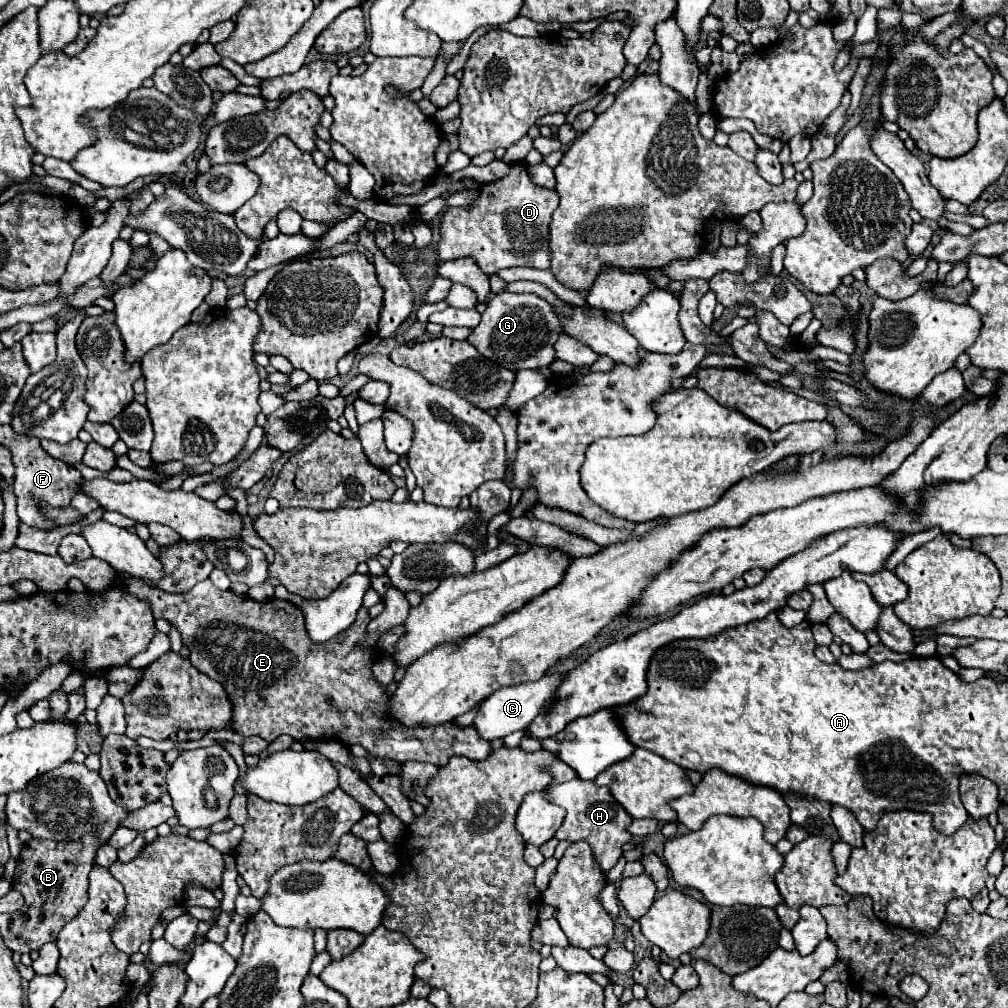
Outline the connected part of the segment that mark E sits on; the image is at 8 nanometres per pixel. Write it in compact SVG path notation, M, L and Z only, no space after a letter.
M132 580L128 590L150 602L154 618L168 620L182 634L182 644L190 650L190 664L204 672L208 678L224 684L228 700L232 700L232 730L242 736L260 736L274 742L280 734L290 734L294 740L316 738L316 740L336 740L344 746L362 744L376 758L390 758L398 762L418 760L436 766L448 764L452 756L466 756L470 760L484 760L490 754L490 744L486 744L474 730L474 726L458 728L452 722L442 726L418 726L406 728L396 720L386 716L388 698L386 688L382 688L372 676L374 650L360 648L358 642L366 636L366 626L370 622L368 610L362 606L358 610L358 620L352 628L344 630L344 638L332 638L326 644L312 644L304 628L304 616L298 606L284 600L256 602L248 594L236 594L232 590L220 592L210 580L196 584L186 594L168 594L158 588L148 588L140 580Z

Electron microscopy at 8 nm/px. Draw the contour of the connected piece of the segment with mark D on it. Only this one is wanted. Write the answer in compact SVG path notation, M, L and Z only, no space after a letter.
M512 164L508 176L480 188L480 196L472 208L446 210L442 220L442 240L438 244L440 260L472 256L488 276L510 266L550 268L550 246L546 244L558 200L554 190L538 188L530 182L524 164Z

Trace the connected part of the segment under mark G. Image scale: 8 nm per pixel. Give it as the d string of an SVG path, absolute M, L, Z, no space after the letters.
M496 294L482 314L480 324L472 330L468 342L488 360L498 362L508 370L542 368L556 360L554 344L564 334L564 326L554 308L536 294Z

